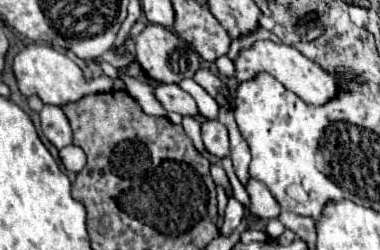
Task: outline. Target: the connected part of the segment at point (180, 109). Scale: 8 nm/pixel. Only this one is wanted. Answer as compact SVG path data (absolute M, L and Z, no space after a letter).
M158 85L154 87L154 93L156 93L156 99L166 107L166 111L174 111L174 113L180 113L180 115L188 115L188 117L194 117L196 121L204 123L208 121L198 109L196 109L196 101L186 93L182 91L178 85Z

